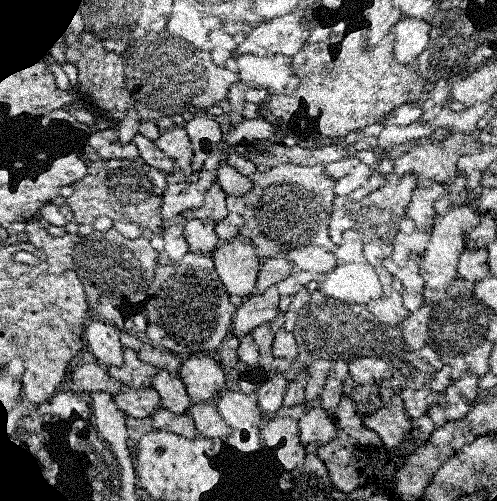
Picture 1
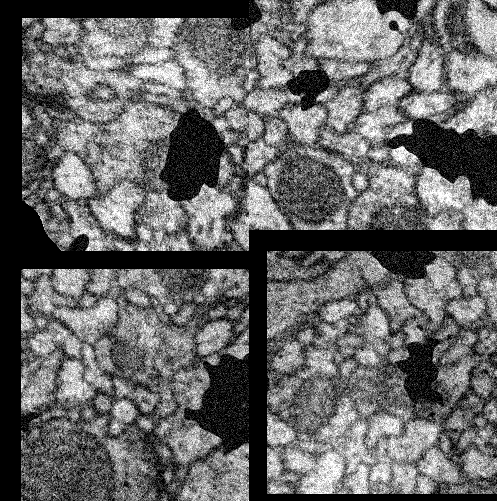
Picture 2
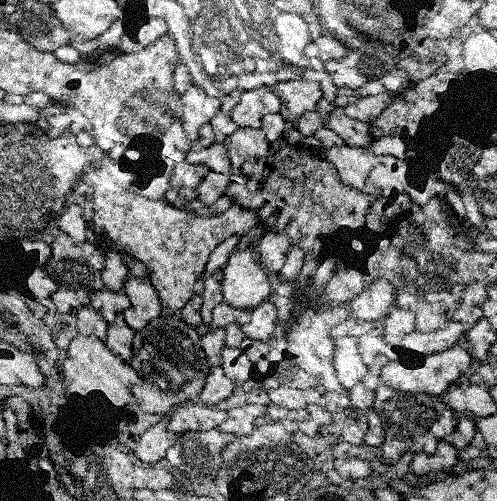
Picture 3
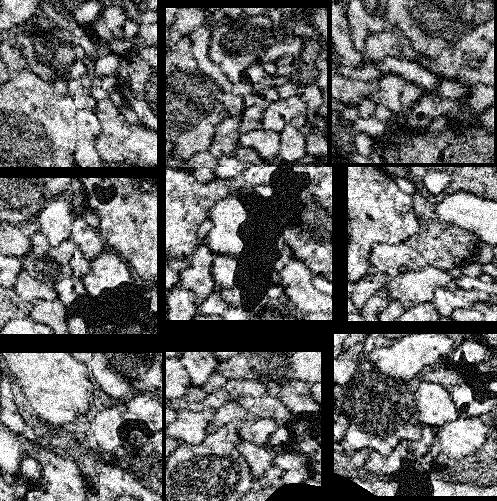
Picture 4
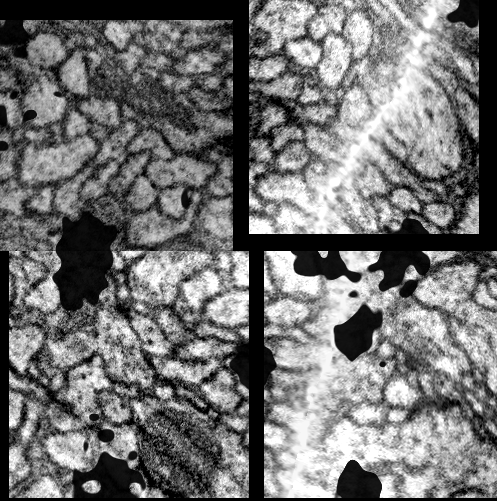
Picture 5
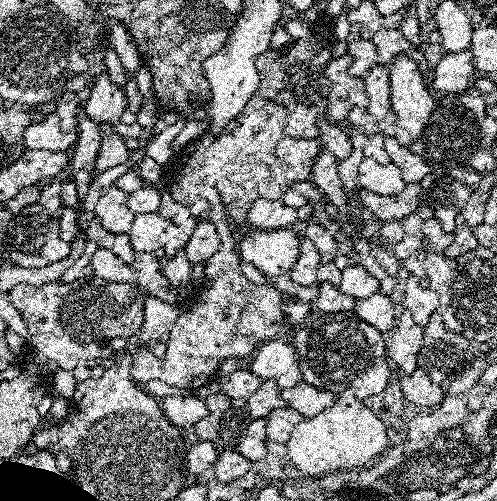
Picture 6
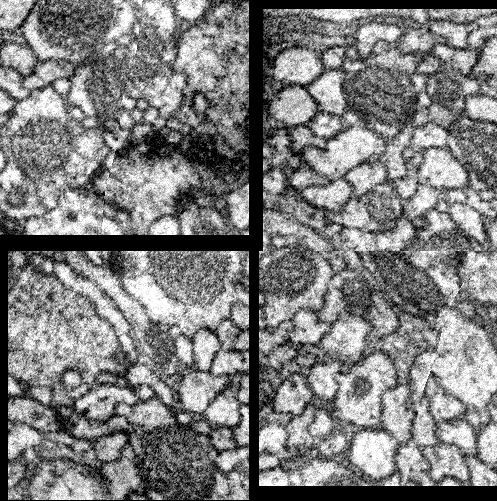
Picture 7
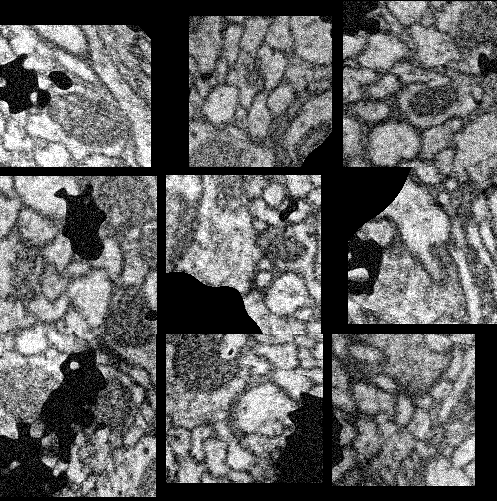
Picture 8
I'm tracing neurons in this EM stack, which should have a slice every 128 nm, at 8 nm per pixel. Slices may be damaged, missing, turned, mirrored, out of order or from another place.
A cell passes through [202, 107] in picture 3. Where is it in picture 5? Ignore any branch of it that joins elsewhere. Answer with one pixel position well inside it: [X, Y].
[231, 310]

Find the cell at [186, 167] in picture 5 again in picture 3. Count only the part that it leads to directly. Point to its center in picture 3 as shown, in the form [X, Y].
[348, 369]

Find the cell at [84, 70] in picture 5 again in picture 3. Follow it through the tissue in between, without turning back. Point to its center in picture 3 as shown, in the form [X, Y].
[476, 398]

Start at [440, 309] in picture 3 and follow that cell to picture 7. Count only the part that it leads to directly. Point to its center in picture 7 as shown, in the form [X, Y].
[376, 212]

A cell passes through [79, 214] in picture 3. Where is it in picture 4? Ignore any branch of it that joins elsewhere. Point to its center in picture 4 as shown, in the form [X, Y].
[54, 217]

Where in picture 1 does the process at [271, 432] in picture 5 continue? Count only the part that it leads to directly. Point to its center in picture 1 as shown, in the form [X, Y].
[126, 128]

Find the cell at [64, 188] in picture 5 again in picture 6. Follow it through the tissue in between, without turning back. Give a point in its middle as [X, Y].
[364, 55]

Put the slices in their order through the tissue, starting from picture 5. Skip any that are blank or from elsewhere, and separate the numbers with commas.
5, 2, 1, 7, 8, 4, 6, 3

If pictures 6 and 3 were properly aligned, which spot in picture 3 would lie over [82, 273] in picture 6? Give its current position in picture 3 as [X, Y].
[191, 97]

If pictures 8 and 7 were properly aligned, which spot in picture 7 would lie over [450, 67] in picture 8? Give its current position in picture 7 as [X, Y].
[372, 344]

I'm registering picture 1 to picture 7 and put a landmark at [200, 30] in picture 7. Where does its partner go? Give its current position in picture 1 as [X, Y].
[71, 309]

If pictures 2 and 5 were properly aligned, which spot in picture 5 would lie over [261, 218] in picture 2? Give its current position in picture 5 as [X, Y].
[283, 262]

